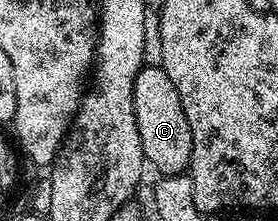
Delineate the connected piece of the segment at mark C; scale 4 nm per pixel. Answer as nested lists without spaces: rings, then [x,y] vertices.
[[[159,66],[141,67],[141,71],[133,81],[133,103],[135,104],[135,124],[139,124],[139,144],[143,144],[143,156],[150,167],[158,171],[158,175],[183,174],[188,171],[191,160],[191,124],[187,124],[187,112],[183,108],[183,100],[179,100],[179,92],[175,92],[175,84],[171,84],[171,76]]]

